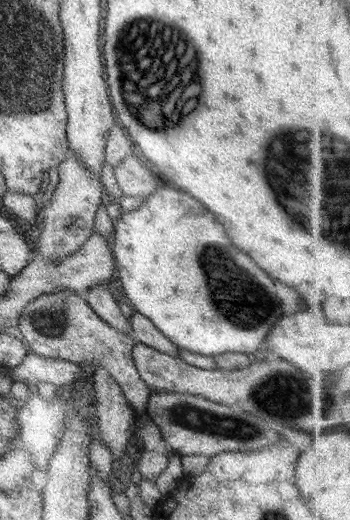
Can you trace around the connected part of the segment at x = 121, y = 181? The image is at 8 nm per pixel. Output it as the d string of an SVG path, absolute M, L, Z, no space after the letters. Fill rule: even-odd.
M130 153L113 168L113 175L122 197L137 197L145 200L156 188L156 180L152 178L152 174L140 164L136 156Z

